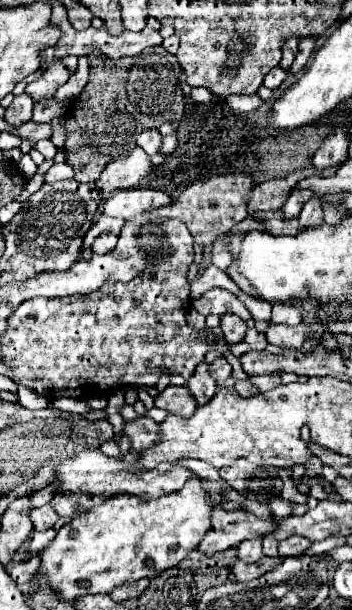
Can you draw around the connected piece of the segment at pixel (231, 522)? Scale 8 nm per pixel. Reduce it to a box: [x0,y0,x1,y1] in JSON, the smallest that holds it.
[197,508,279,554]

